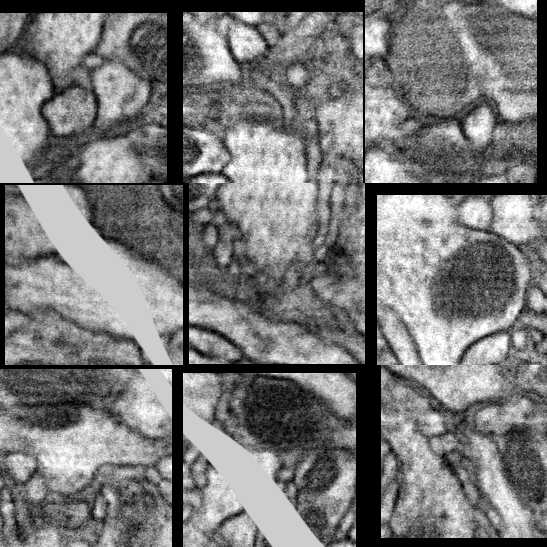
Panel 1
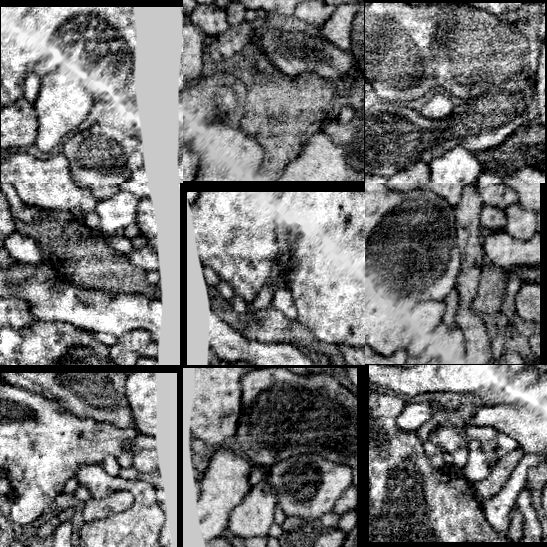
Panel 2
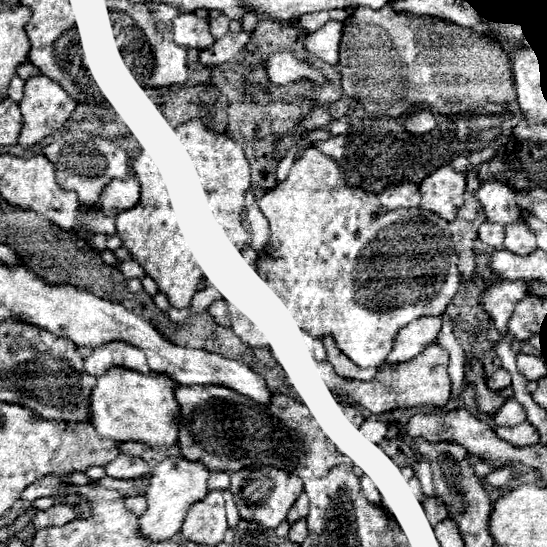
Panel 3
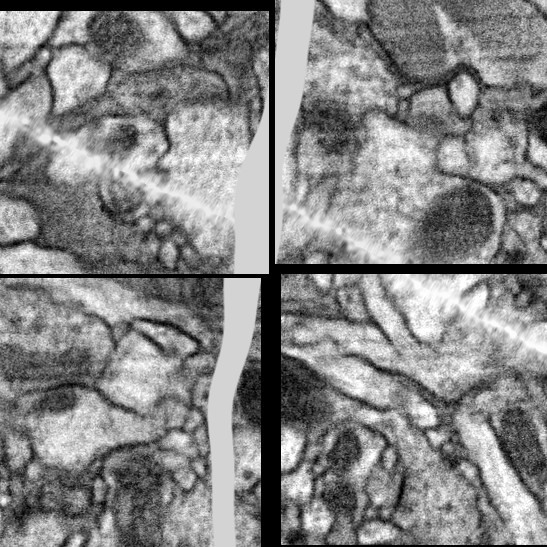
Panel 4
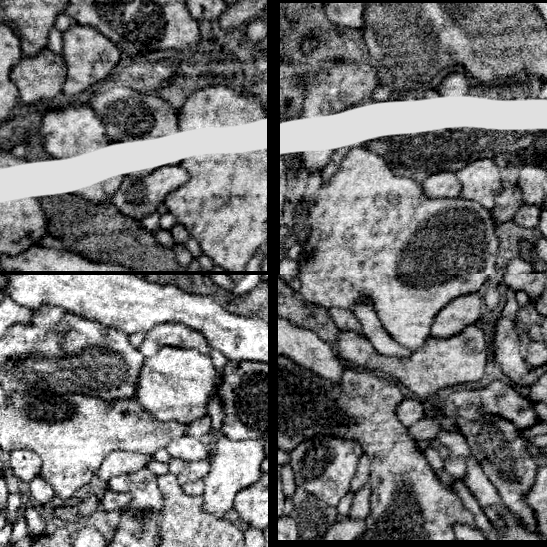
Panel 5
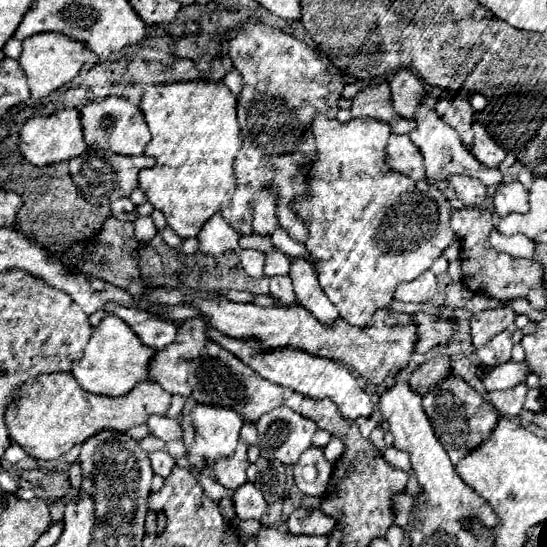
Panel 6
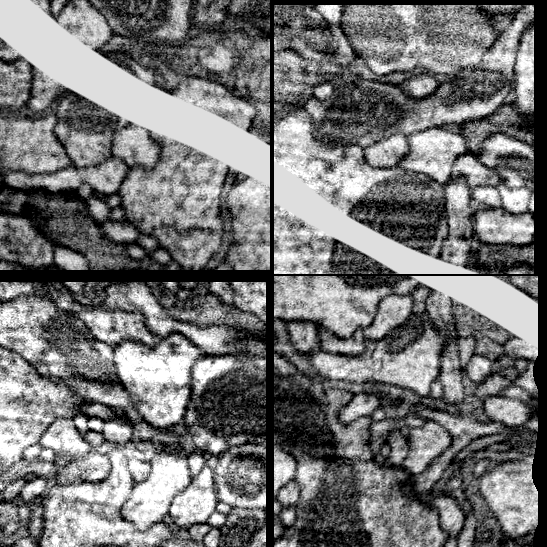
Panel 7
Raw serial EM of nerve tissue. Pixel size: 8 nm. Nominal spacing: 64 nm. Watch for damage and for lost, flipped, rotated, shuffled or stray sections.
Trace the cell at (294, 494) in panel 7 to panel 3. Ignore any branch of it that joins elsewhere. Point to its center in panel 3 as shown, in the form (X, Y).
(300, 509)

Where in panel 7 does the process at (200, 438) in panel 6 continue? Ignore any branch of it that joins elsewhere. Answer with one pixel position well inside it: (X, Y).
(149, 502)

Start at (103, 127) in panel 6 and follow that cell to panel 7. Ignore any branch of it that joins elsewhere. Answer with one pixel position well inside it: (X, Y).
(87, 122)

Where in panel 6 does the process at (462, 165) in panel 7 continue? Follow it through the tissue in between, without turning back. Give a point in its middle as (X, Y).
(486, 151)

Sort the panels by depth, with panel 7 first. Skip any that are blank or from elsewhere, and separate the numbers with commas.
7, 2, 3, 5, 1, 4, 6

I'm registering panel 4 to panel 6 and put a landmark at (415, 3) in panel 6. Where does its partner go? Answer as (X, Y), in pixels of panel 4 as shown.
(474, 3)

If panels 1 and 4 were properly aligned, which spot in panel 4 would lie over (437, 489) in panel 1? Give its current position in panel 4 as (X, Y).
(439, 481)

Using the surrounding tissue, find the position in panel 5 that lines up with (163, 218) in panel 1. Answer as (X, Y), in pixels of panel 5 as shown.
(118, 223)

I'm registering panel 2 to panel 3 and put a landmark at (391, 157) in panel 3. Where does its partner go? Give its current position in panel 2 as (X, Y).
(406, 140)

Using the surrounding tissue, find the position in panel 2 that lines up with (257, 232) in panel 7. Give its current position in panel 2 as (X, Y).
(308, 262)

